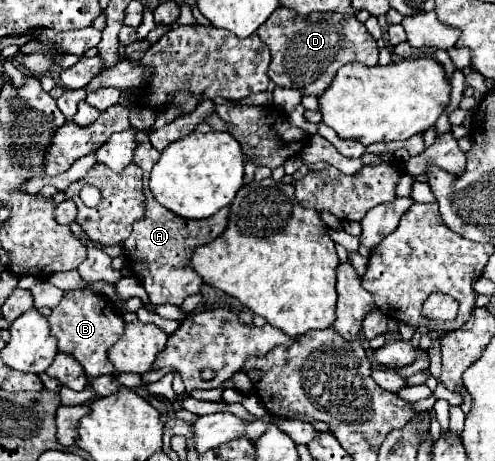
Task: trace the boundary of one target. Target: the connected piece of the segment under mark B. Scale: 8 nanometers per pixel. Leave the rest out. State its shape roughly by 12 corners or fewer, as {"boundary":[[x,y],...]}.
{"boundary":[[66,291],[48,323],[86,375],[114,373],[126,323],[108,297]]}

